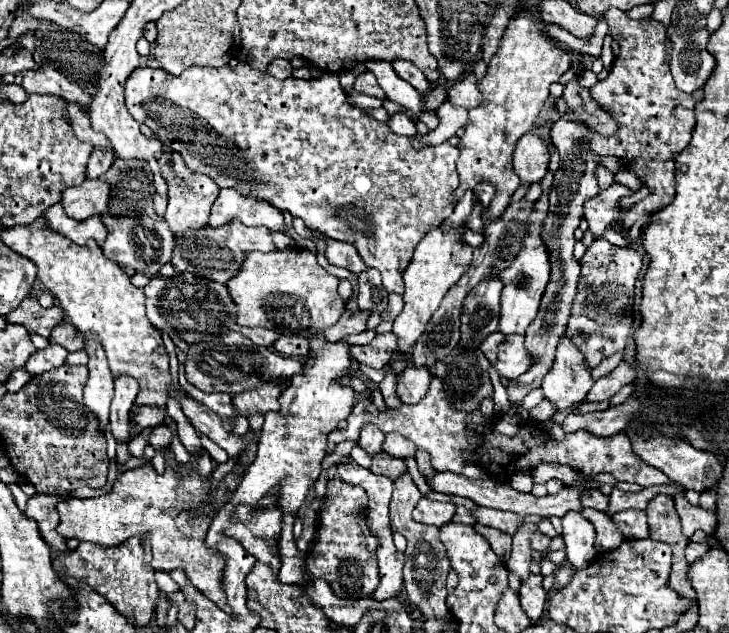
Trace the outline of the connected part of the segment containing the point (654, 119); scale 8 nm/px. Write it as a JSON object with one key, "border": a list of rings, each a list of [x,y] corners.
{"border":[[[621,9],[605,11],[603,19],[607,21],[609,35],[613,37],[613,41],[619,43],[621,51],[615,57],[615,61],[609,69],[609,75],[591,89],[591,97],[599,105],[603,105],[605,109],[611,111],[611,117],[615,117],[619,121],[619,131],[617,131],[617,135],[613,135],[609,139],[601,137],[599,133],[593,133],[589,145],[595,155],[617,157],[631,173],[635,173],[651,189],[651,195],[647,199],[643,199],[641,203],[623,211],[623,233],[627,233],[629,227],[637,219],[669,205],[671,199],[675,197],[675,163],[673,161],[675,161],[675,155],[681,153],[691,141],[691,133],[695,127],[695,111],[693,109],[695,109],[695,103],[703,97],[703,91],[695,91],[693,95],[687,95],[675,87],[669,65],[665,63],[665,25],[663,23],[659,23],[651,17],[635,21]]]}

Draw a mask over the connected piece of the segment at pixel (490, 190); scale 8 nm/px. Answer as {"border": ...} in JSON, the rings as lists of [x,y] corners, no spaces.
{"border":[[[481,181],[473,191],[481,197],[481,207],[483,207],[483,211],[487,211],[487,207],[491,205],[491,201],[493,201],[493,197],[495,197],[495,187],[493,187],[489,181]]]}

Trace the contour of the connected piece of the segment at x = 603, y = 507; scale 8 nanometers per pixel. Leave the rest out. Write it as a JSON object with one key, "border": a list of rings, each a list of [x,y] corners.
{"border":[[[595,489],[593,493],[589,491],[589,493],[585,493],[585,495],[583,495],[583,505],[585,505],[585,507],[591,507],[591,509],[597,509],[597,511],[607,513],[607,509],[609,509],[609,497],[605,497],[599,489]]]}

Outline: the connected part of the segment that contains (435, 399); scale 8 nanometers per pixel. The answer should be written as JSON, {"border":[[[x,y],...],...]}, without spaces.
{"border":[[[433,377],[427,395],[415,405],[401,405],[397,409],[377,411],[371,399],[361,399],[355,403],[351,415],[347,417],[347,427],[335,430],[328,435],[327,450],[333,450],[337,444],[345,440],[357,441],[361,427],[367,423],[375,423],[383,433],[401,433],[411,439],[417,447],[431,453],[431,465],[435,471],[453,471],[461,473],[461,469],[471,461],[485,467],[497,479],[507,481],[507,477],[515,473],[533,473],[533,469],[541,463],[561,463],[569,465],[573,471],[583,475],[597,475],[597,473],[611,473],[617,481],[637,483],[641,487],[651,485],[665,485],[669,477],[661,471],[641,463],[641,459],[633,453],[631,441],[625,433],[617,433],[611,437],[597,437],[589,435],[589,431],[575,431],[565,435],[565,439],[555,441],[541,425],[525,421],[517,435],[507,437],[497,431],[491,431],[491,421],[485,421],[481,409],[473,411],[473,415],[465,415],[465,411],[453,411],[449,401],[445,399],[441,379]]]}

